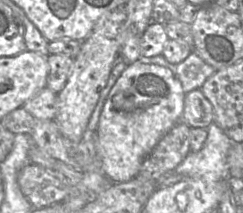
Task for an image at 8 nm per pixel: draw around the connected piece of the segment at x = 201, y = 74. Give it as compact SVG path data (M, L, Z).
M194 51L179 64L169 63L163 54L148 58L141 57L140 60L143 63L156 64L170 69L181 82L185 94L201 89L205 81L217 71L204 62Z

